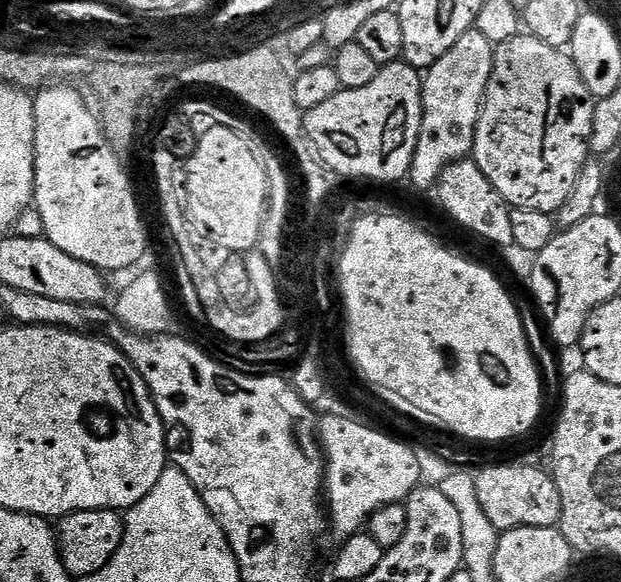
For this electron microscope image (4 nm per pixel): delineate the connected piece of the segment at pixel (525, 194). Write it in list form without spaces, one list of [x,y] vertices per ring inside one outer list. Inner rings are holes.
[[[520,32],[517,36],[513,36],[513,40],[505,40],[495,46],[493,68],[483,93],[483,107],[479,110],[475,139],[471,145],[473,160],[477,164],[477,168],[481,168],[485,180],[489,180],[489,184],[493,184],[495,191],[507,201],[508,206],[517,210],[529,208],[533,212],[545,212],[546,214],[554,215],[555,211],[561,208],[561,204],[565,204],[565,200],[569,200],[569,196],[577,184],[577,176],[583,171],[583,167],[589,161],[595,104],[596,99],[591,96],[589,88],[586,87],[585,82],[578,74],[578,70],[574,66],[574,61],[569,53],[564,52],[560,47],[550,46],[541,40],[537,40],[532,34]]]

